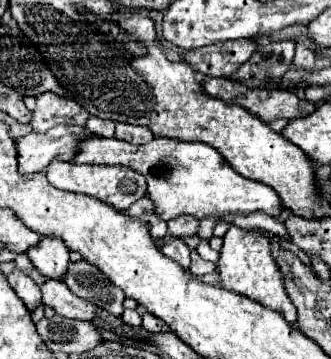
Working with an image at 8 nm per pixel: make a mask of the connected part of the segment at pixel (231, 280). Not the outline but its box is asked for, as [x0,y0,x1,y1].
[218,224,296,324]

